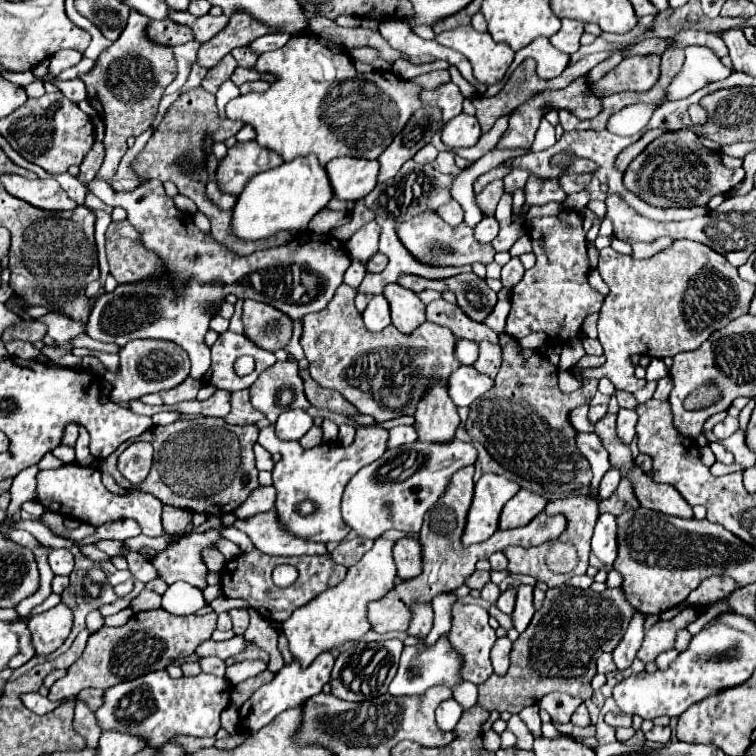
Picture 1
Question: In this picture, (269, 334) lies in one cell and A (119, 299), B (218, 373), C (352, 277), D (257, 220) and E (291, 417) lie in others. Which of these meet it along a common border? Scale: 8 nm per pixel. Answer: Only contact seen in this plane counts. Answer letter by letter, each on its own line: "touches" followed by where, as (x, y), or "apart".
A: touches (271, 306)
B: touches (257, 344)
C: apart
D: apart
E: apart

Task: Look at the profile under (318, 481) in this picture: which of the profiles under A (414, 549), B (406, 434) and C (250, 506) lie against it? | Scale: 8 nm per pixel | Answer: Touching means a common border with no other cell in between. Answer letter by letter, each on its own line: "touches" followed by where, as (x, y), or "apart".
A: apart
B: touches (387, 439)
C: touches (276, 495)

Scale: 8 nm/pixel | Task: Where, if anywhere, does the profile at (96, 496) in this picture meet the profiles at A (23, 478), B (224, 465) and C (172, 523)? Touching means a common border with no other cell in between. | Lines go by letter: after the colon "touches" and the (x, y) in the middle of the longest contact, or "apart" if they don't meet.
A: touches (36, 485)
B: touches (149, 494)
C: touches (161, 519)

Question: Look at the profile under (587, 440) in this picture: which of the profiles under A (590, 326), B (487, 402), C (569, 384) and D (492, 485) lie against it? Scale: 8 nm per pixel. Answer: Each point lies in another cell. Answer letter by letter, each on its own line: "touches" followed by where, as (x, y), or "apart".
A: apart
B: touches (585, 458)
C: apart
D: apart

